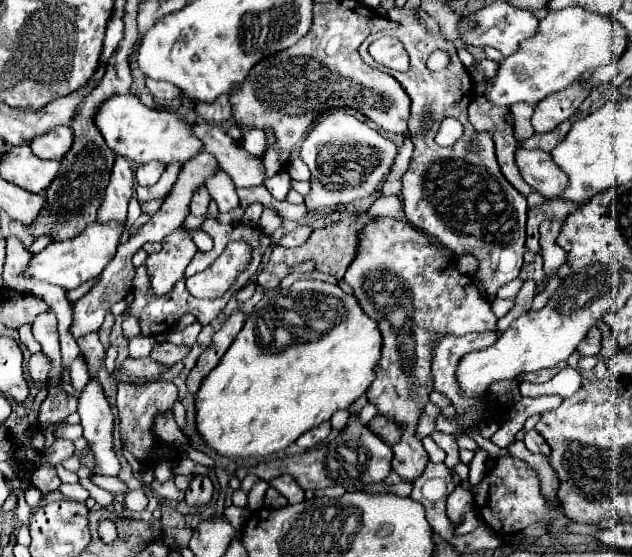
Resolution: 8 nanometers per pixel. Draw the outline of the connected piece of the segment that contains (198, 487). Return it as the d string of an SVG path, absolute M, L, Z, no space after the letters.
M192 474L192 482L186 490L186 504L188 506L206 506L210 500L212 500L212 492L214 492L214 486L212 486L212 480L208 476L200 476L200 474Z

